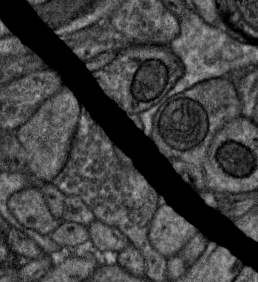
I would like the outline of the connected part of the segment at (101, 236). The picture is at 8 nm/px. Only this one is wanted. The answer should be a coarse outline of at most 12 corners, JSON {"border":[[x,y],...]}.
{"border":[[94,220],[88,226],[100,265],[116,263],[130,243],[116,227]]}

